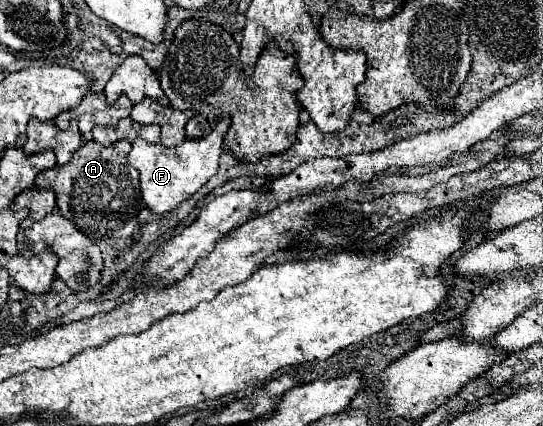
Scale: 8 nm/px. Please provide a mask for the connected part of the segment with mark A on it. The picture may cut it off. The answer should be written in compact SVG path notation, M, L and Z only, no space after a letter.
M129 140L103 148L97 142L85 142L61 168L41 172L35 188L49 188L57 196L59 214L73 220L77 228L89 238L117 238L129 236L137 224L137 216L145 203L142 200L139 174L129 166L127 154L131 152Z

